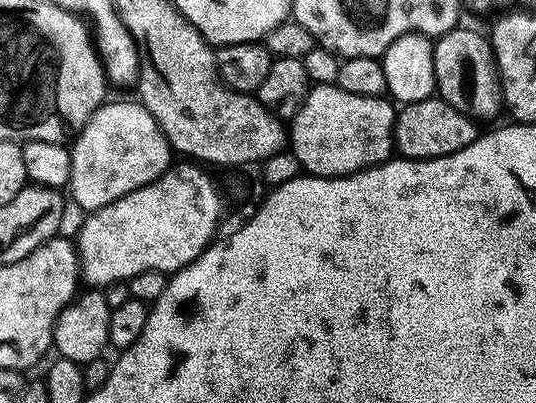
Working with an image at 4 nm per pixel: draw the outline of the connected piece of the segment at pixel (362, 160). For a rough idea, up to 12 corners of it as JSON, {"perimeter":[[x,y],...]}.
{"perimeter":[[311,86],[288,123],[303,172],[340,179],[395,154],[396,107]]}

